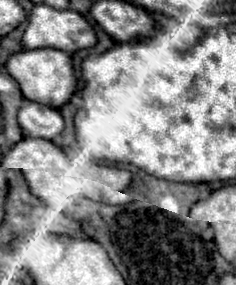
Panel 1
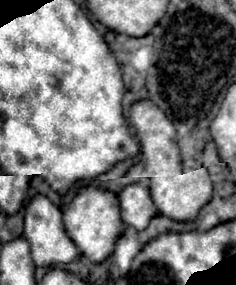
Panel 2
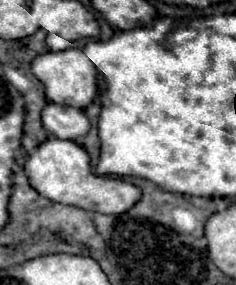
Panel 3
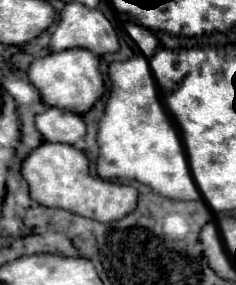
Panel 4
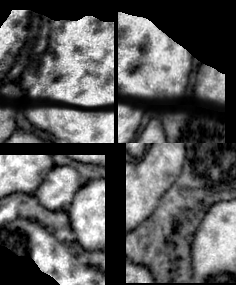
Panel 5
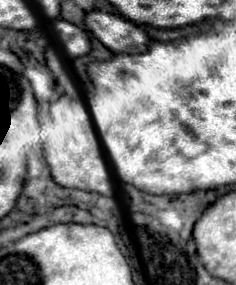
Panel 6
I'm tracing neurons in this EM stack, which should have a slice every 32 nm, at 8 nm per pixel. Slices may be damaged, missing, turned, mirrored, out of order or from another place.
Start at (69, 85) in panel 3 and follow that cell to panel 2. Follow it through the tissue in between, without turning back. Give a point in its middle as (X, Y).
(93, 220)

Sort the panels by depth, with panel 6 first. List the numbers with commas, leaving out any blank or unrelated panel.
6, 2, 4, 1, 5, 3

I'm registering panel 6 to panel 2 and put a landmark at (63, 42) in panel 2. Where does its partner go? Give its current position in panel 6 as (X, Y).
(227, 152)

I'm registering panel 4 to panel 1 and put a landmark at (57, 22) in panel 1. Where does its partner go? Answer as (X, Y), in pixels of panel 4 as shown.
(87, 21)

